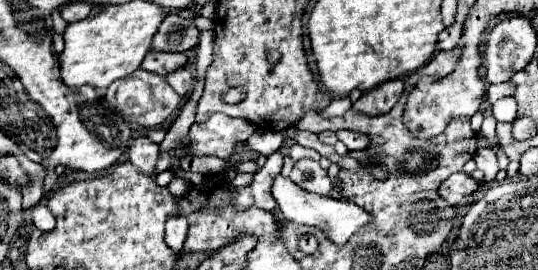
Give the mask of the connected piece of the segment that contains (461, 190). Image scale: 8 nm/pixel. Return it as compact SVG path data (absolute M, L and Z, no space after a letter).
M457 172L453 176L449 176L441 186L439 186L439 196L443 200L447 200L451 206L461 204L461 200L469 194L473 194L479 188L479 182L473 180L469 174L465 172Z

